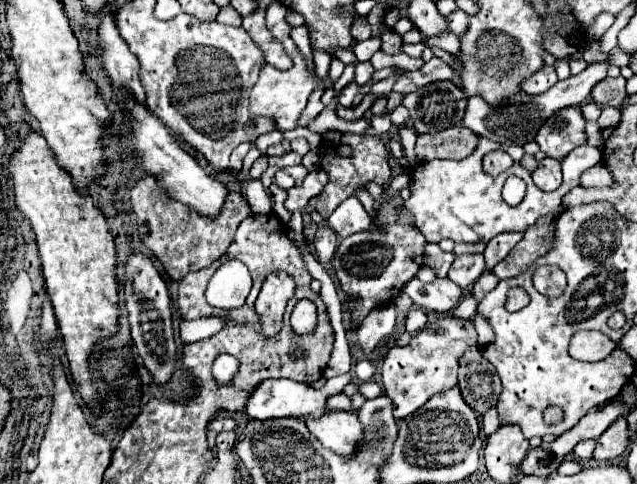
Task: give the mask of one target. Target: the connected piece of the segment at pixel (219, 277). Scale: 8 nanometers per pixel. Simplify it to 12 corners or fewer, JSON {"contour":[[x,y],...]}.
{"contour":[[223,263],[207,285],[207,303],[241,307],[251,291],[249,269]]}

